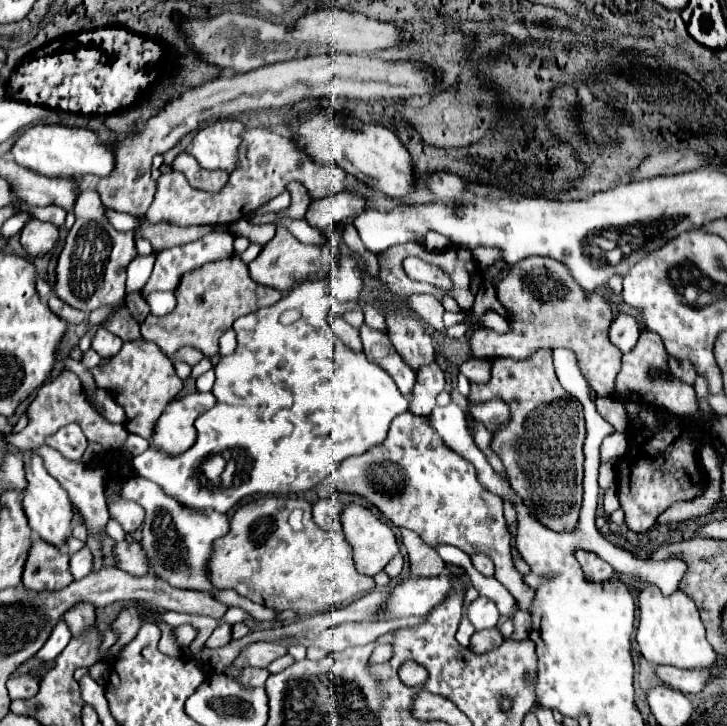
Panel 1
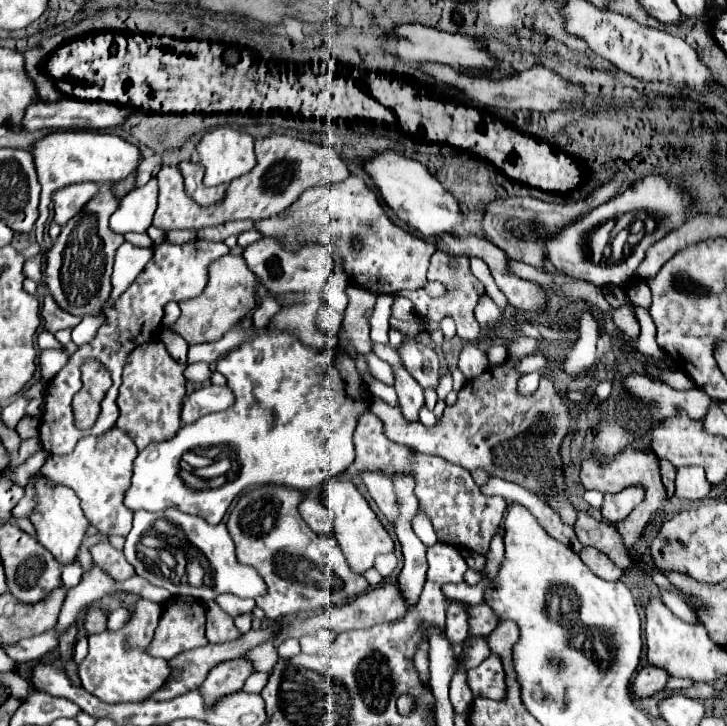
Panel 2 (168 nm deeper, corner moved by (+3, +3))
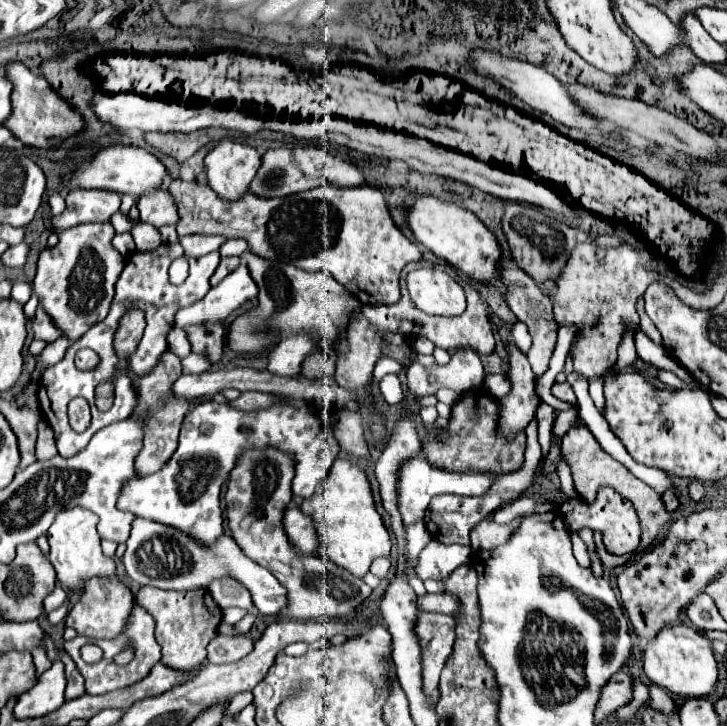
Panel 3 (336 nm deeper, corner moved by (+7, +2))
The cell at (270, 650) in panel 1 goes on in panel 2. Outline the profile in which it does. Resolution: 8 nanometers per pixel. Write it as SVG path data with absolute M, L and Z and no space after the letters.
M246 657L224 661L208 673L208 679L200 685L200 691L204 693L204 699L212 703L216 701L216 697L240 691L250 673L252 673L252 661Z

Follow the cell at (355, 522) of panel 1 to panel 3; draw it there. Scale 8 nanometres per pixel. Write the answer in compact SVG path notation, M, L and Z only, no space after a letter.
M336 458L324 486L302 504L302 510L310 514L316 522L320 536L320 556L328 562L334 562L336 566L342 566L350 574L362 578L374 558L390 556L392 540L382 516L374 506L368 474L354 462L346 458Z

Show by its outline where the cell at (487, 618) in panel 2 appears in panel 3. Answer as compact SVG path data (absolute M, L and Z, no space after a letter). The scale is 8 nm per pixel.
M424 594L416 596L416 604L420 610L428 612L442 612L442 614L454 614L458 610L458 600L450 594Z

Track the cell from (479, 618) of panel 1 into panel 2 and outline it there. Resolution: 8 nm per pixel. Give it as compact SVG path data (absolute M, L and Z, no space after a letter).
M454 601L446 613L446 637L454 645L464 643L468 635L470 635L468 605L464 601Z

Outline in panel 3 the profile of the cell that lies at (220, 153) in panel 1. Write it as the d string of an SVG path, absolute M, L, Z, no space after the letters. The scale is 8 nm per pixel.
M220 140L204 162L208 186L222 200L240 200L248 192L262 158L252 146L234 140Z

